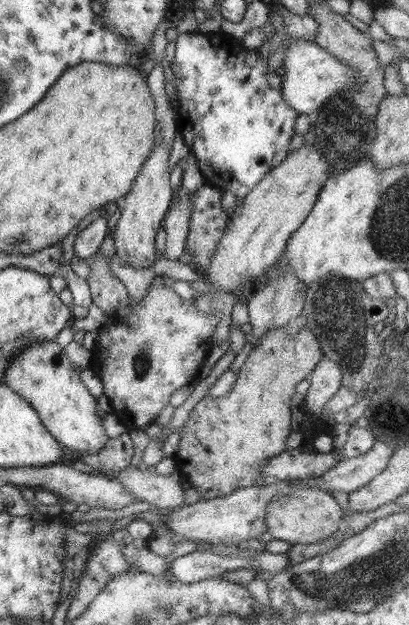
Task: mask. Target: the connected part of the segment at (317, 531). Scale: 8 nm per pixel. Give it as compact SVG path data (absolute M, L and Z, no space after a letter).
M303 486L291 490L287 495L272 499L267 506L265 521L267 531L274 539L289 541L291 544L308 544L330 537L343 528L345 510L337 504L334 497L326 491Z

